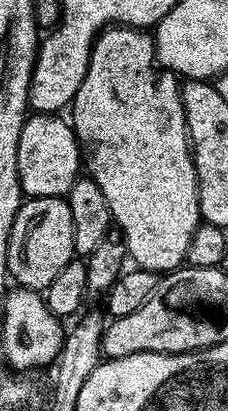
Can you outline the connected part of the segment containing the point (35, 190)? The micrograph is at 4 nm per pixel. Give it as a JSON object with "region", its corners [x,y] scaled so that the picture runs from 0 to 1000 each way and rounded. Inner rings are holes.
{"region":[[[140,275],[110,282],[105,307],[79,328],[70,414],[88,438],[88,465],[127,479],[294,482],[307,455],[325,455],[360,421],[360,375],[333,319],[276,282],[224,275]]]}

